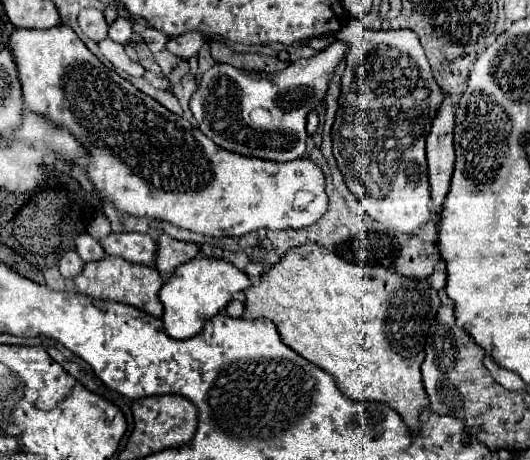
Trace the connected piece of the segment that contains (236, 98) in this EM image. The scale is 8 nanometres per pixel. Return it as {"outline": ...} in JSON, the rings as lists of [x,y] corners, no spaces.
{"outline":[[[334,41],[310,59],[298,59],[278,73],[244,71],[228,63],[212,65],[190,97],[190,111],[198,129],[218,147],[246,157],[268,161],[294,161],[306,153],[306,115],[320,107],[328,91],[328,79],[348,45]]]}

